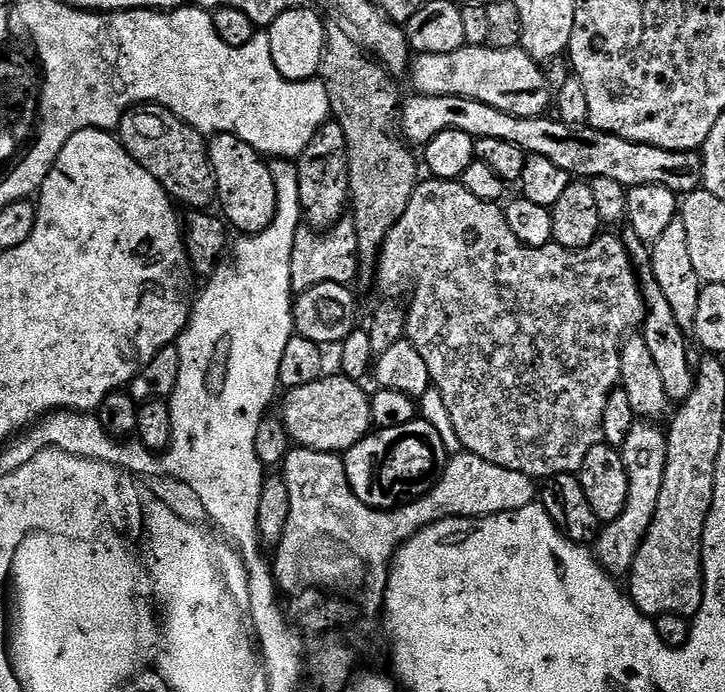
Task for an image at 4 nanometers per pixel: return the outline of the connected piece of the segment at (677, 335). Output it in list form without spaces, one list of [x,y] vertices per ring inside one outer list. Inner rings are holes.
[[[629,227],[623,229],[622,239],[624,249],[628,251],[628,257],[636,270],[636,279],[640,282],[640,293],[644,295],[644,323],[642,325],[642,335],[646,338],[646,347],[650,349],[650,354],[654,358],[658,371],[662,373],[662,383],[666,385],[666,394],[673,405],[679,406],[684,403],[688,395],[692,392],[692,387],[696,381],[694,375],[694,360],[688,357],[689,337],[678,326],[674,318],[674,310],[670,310],[670,302],[662,295],[662,286],[654,278],[652,269],[652,250],[649,245],[634,234],[634,230]]]

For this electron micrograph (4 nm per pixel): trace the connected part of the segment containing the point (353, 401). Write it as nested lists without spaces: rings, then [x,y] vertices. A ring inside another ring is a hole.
[[[325,374],[321,376],[318,382],[310,382],[310,386],[289,388],[283,393],[284,413],[282,413],[282,419],[293,445],[318,450],[319,452],[343,454],[350,451],[359,440],[364,439],[373,431],[374,425],[370,414],[369,393],[367,391],[364,393],[360,389],[363,387],[357,381],[351,380],[349,376],[335,375]]]

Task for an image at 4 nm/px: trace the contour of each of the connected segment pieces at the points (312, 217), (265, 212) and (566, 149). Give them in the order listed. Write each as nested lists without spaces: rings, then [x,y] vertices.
[[[335,122],[323,124],[310,138],[310,146],[302,150],[295,161],[298,170],[298,198],[302,198],[303,223],[309,228],[327,230],[345,219],[350,204],[350,174],[348,173],[348,151],[346,134]]]
[[[218,132],[207,141],[207,145],[210,166],[216,174],[216,200],[223,219],[240,234],[266,230],[278,211],[278,190],[274,190],[269,161],[234,134]]]
[[[412,94],[412,97],[403,101],[398,117],[398,127],[403,139],[412,146],[423,146],[438,134],[446,130],[462,130],[470,134],[473,140],[497,139],[500,142],[510,143],[518,147],[528,156],[541,155],[548,158],[556,167],[566,171],[572,178],[587,178],[594,181],[598,178],[610,178],[611,181],[620,183],[624,189],[637,188],[638,186],[666,186],[677,194],[687,194],[697,191],[704,183],[704,161],[699,151],[671,152],[662,150],[658,146],[649,144],[635,144],[621,136],[609,132],[599,132],[591,126],[573,126],[562,123],[559,118],[548,120],[544,116],[515,116],[506,114],[502,110],[494,110],[494,106],[486,106],[486,102],[478,102],[474,98],[461,96],[421,96]]]

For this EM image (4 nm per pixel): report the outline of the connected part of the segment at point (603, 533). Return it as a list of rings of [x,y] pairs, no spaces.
[[[638,422],[630,430],[626,442],[618,449],[622,462],[626,466],[626,478],[628,479],[628,493],[626,494],[626,506],[618,518],[607,521],[601,527],[600,536],[594,545],[594,555],[603,568],[611,576],[617,578],[627,577],[632,570],[632,563],[650,530],[650,522],[654,522],[654,510],[658,510],[658,498],[662,494],[662,478],[666,475],[666,450],[668,449],[668,437],[663,427],[652,422]]]

